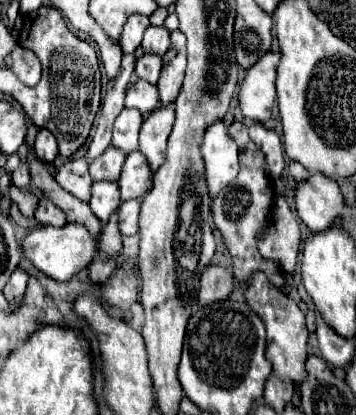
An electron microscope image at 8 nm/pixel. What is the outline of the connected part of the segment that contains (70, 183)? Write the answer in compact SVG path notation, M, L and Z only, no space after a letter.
M83 158L77 160L67 160L59 170L55 180L59 182L59 186L67 192L71 192L73 196L77 196L79 200L87 202L89 200L89 190L91 190L91 176L89 176L89 166Z

